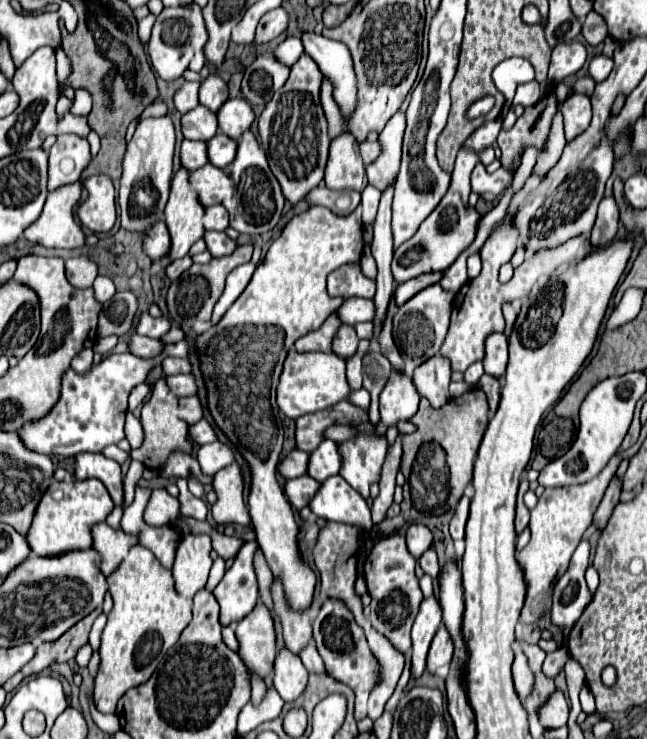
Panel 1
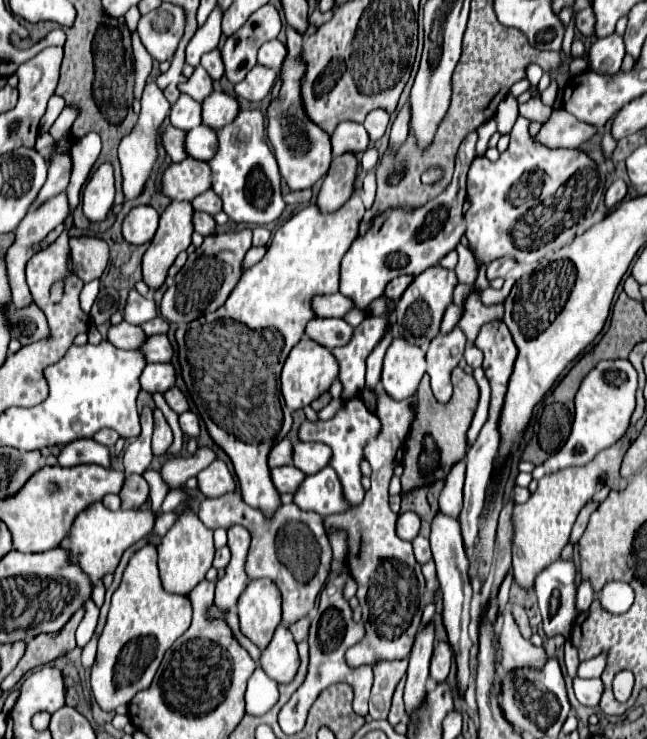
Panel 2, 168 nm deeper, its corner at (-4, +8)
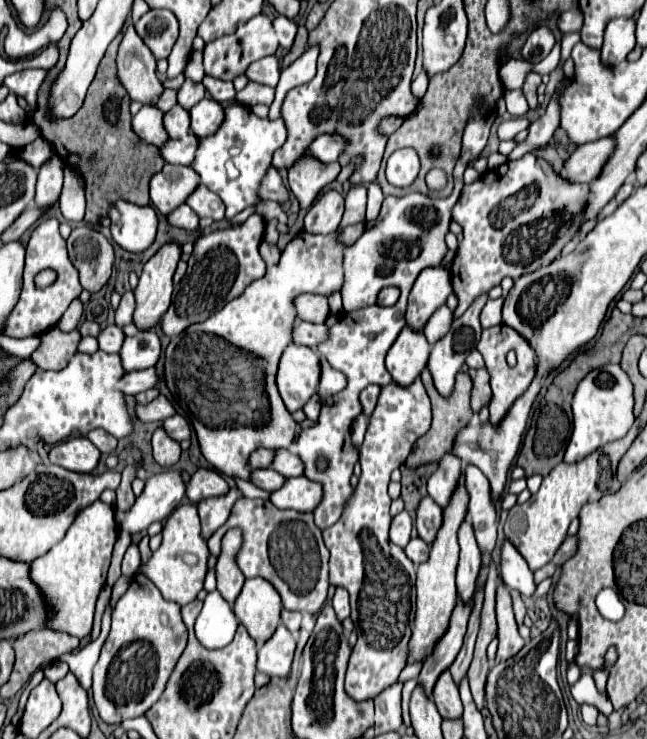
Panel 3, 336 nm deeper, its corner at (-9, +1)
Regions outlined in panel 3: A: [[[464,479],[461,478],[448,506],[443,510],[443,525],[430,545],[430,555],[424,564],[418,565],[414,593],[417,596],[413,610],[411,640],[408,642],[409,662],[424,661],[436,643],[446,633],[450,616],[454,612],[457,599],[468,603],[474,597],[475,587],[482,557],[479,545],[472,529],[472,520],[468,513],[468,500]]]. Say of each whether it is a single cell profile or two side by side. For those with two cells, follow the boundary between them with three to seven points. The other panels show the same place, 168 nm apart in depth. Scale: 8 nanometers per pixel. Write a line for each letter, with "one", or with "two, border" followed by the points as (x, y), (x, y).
A: two, border (467, 512), (463, 516), (456, 535), (459, 551), (455, 569), (455, 587), (459, 597)

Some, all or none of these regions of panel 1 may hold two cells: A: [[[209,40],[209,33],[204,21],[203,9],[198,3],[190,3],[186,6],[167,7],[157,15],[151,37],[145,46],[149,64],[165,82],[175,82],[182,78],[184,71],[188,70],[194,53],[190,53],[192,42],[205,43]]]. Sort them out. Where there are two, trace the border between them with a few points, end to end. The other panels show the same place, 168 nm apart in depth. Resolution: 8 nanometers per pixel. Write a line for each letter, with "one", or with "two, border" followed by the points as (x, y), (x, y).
A: one

